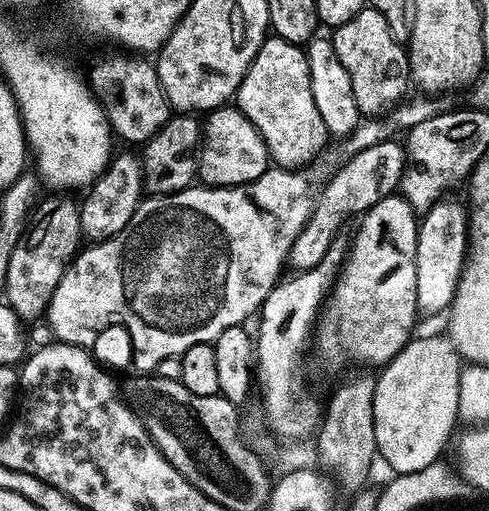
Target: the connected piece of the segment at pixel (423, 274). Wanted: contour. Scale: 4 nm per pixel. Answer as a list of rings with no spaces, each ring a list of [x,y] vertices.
[[[451,198],[442,199],[424,213],[417,229],[416,296],[422,315],[444,315],[453,301],[468,249],[468,211]]]

